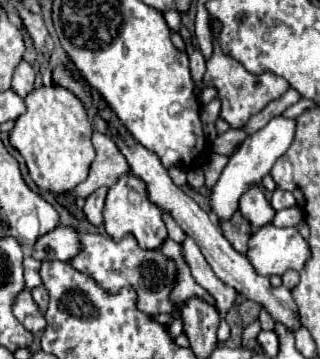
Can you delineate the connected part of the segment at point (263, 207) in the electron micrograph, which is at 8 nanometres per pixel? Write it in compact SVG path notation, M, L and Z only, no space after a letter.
M258 184L250 186L242 196L240 196L240 212L246 220L250 220L250 224L254 228L260 228L260 226L266 226L272 222L274 218L274 208L270 206L270 202L264 198L262 194L262 188Z

